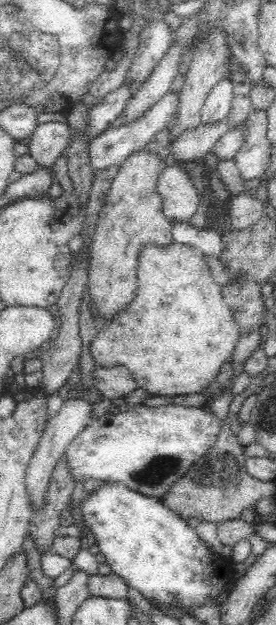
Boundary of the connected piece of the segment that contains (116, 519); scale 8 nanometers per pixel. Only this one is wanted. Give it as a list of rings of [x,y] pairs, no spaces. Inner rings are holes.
[[[122,483],[105,484],[101,485],[101,489],[92,495],[84,495],[84,499],[81,503],[81,511],[83,514],[83,521],[88,529],[92,530],[94,538],[96,538],[97,546],[100,548],[100,553],[104,554],[106,557],[105,569],[118,574],[126,583],[138,590],[142,597],[146,598],[150,603],[160,602],[165,606],[177,607],[179,609],[189,609],[190,607],[200,606],[214,600],[216,604],[224,606],[225,602],[228,600],[229,593],[231,591],[230,587],[233,587],[235,577],[234,577],[234,566],[233,560],[218,556],[212,547],[209,547],[198,537],[195,529],[192,529],[186,522],[184,518],[176,514],[172,509],[169,509],[164,505],[161,499],[158,498],[148,498],[136,491],[128,490],[128,487],[124,486]]]

